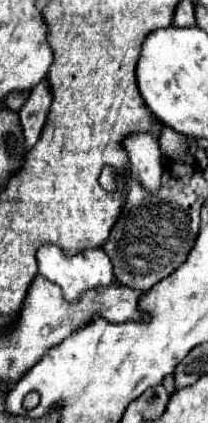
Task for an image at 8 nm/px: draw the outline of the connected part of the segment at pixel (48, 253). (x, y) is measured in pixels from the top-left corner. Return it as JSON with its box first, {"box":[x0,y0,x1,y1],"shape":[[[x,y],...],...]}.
{"box":[37,244,115,300],"shape":[[[45,244],[37,250],[37,264],[39,264],[39,274],[43,274],[53,284],[59,284],[67,300],[77,300],[81,296],[81,292],[85,292],[89,288],[111,286],[115,282],[111,260],[103,252],[103,248],[77,252],[75,256],[67,256],[67,254],[63,254],[63,250],[59,246]]]}

